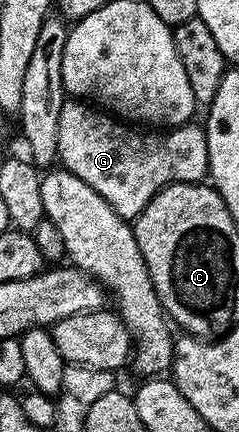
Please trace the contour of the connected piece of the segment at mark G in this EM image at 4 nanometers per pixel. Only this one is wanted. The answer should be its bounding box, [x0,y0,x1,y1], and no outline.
[58,97,208,221]

